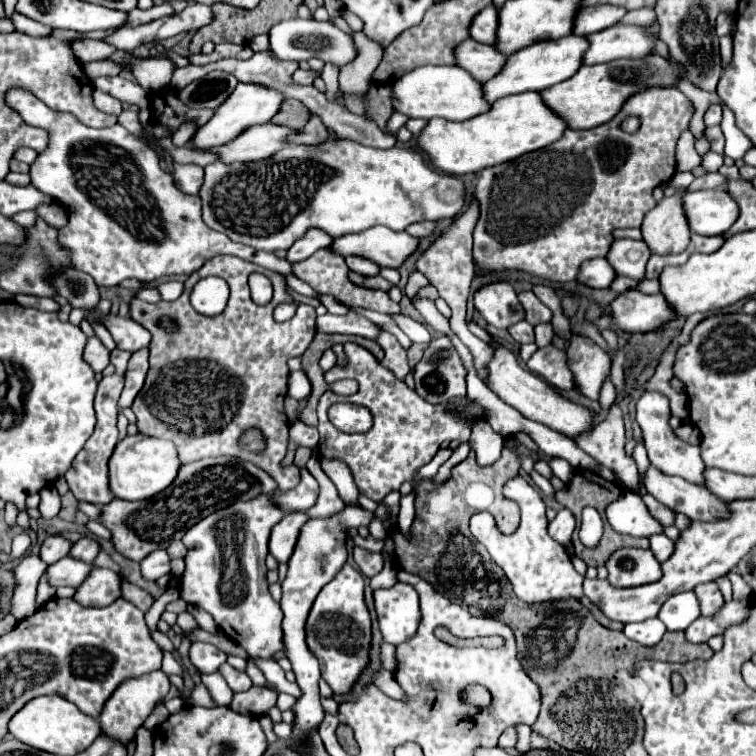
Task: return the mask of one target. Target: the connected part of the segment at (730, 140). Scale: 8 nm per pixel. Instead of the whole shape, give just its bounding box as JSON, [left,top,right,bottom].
[722,106,752,160]

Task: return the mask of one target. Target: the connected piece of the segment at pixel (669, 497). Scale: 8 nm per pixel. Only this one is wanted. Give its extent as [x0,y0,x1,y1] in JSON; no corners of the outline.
[642,466,732,522]

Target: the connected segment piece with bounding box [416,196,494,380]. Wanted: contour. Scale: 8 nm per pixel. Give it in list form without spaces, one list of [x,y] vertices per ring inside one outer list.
[[[472,196],[470,200],[470,206],[468,210],[456,218],[450,228],[444,230],[442,236],[438,236],[430,246],[428,250],[424,250],[418,260],[416,260],[416,270],[422,272],[432,286],[436,286],[440,298],[444,298],[448,302],[448,306],[452,308],[452,316],[450,316],[450,328],[452,332],[468,346],[468,350],[472,352],[474,356],[474,368],[478,372],[478,378],[480,380],[486,380],[488,372],[486,372],[486,366],[490,364],[492,356],[494,356],[494,350],[490,348],[490,344],[482,342],[480,338],[476,338],[468,326],[466,326],[466,300],[468,300],[468,292],[470,292],[470,282],[474,278],[474,260],[472,260],[472,232],[478,224],[478,216],[480,216],[480,204],[478,200]]]

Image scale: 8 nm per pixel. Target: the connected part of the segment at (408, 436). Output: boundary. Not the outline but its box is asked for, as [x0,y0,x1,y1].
[316,342,484,502]

